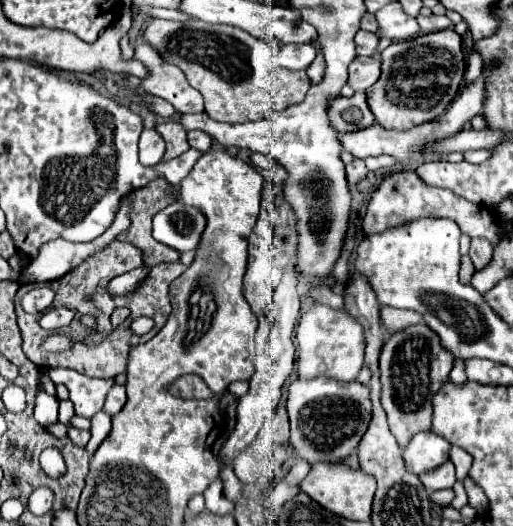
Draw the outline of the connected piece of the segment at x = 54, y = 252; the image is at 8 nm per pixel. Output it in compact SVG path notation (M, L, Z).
M122 201L122 207L112 223L112 227L98 239L90 241L90 243L70 243L70 241L48 241L40 247L38 257L34 257L34 261L30 261L30 265L22 271L20 277L28 277L34 283L46 283L46 281L54 281L62 275L66 275L68 271L72 271L74 267L78 267L78 263L82 263L86 257L94 255L94 251L98 247L106 247L106 243L112 243L118 235L118 231L124 231L128 227L128 209L126 201Z

